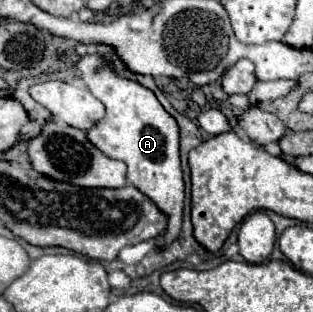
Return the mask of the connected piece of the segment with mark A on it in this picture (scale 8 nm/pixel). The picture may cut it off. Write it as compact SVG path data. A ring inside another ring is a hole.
M82 56L76 62L80 78L86 82L88 90L104 104L106 116L90 128L88 140L104 152L108 158L122 160L128 166L126 182L138 188L144 196L154 200L158 210L168 216L168 226L164 244L172 244L182 228L182 208L184 208L184 180L178 154L178 124L176 120L160 106L156 96L140 86L138 82L116 76L110 68L104 66L100 56Z

